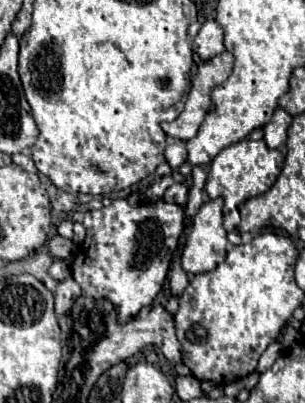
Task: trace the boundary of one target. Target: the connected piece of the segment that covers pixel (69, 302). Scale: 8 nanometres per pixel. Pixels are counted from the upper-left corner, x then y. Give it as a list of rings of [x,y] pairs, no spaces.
[[[65,278],[65,280],[57,282],[57,290],[55,290],[55,312],[57,312],[57,316],[65,314],[73,306],[75,298],[79,298],[79,296],[81,296],[81,288],[73,278]]]

